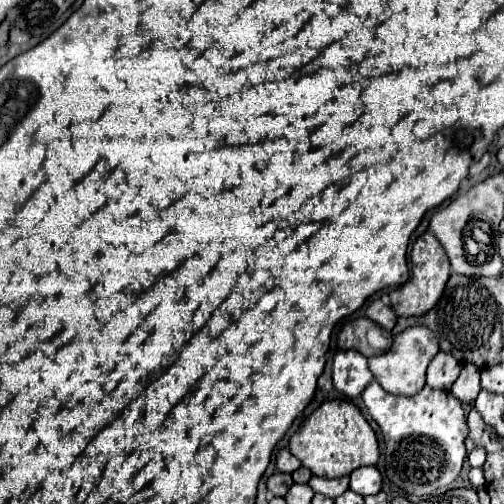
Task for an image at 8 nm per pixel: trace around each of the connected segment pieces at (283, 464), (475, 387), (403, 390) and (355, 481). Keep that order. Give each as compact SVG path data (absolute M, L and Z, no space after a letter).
M280 449L280 451L276 453L276 467L278 467L278 471L294 473L294 471L300 467L300 461L298 461L288 449Z
M464 365L460 377L452 385L452 395L462 403L474 403L480 393L480 371L474 365Z
M408 327L402 333L394 335L394 343L392 343L392 347L386 353L368 357L368 367L374 373L374 379L388 393L410 397L412 393L418 393L424 387L424 383L426 383L426 369L428 369L430 361L434 359L434 355L438 351L440 351L440 347L438 347L436 335L428 327Z
M358 467L350 473L350 489L362 497L376 495L382 489L382 477L376 467Z

